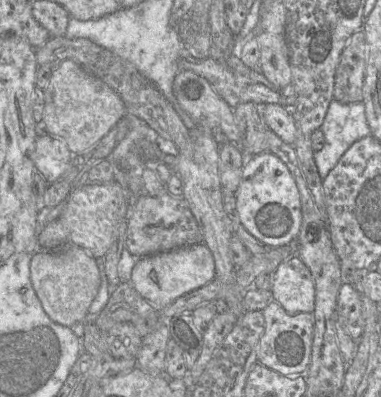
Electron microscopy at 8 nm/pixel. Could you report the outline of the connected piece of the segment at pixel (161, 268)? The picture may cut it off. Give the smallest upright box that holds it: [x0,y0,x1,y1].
[130,243,214,309]

